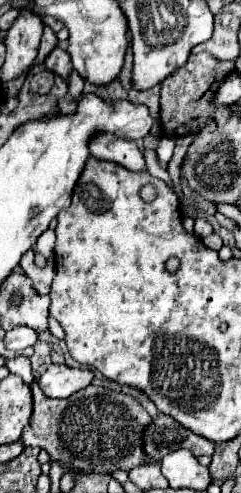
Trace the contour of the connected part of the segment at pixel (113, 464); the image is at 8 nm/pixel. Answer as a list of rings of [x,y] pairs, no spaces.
[[[38,376],[32,382],[32,394],[32,422],[22,434],[22,442],[26,446],[44,448],[52,462],[60,462],[70,470],[80,470],[84,474],[114,474],[118,470],[130,472],[136,466],[152,462],[142,446],[144,428],[152,422],[152,418],[132,396],[90,384],[74,396],[56,400],[48,398],[38,388]]]

